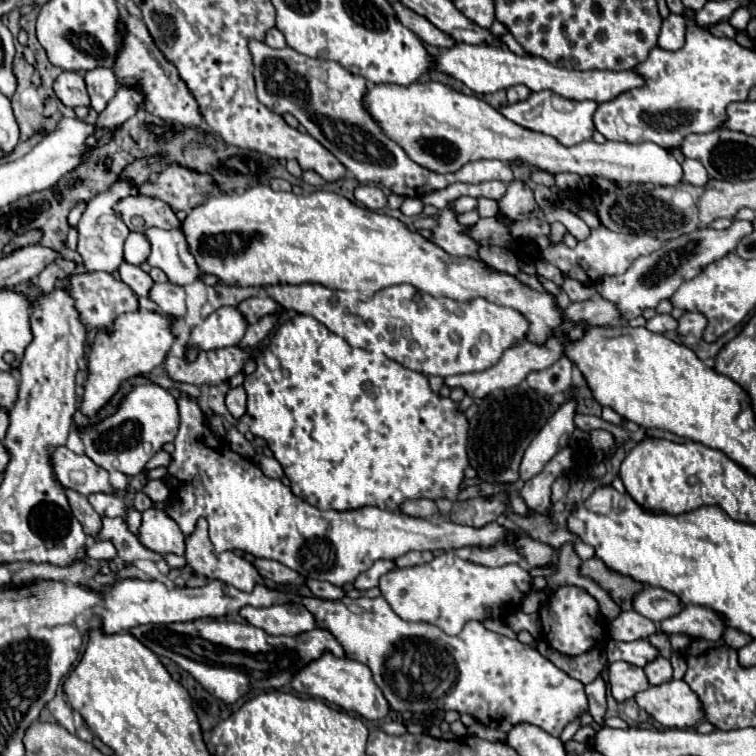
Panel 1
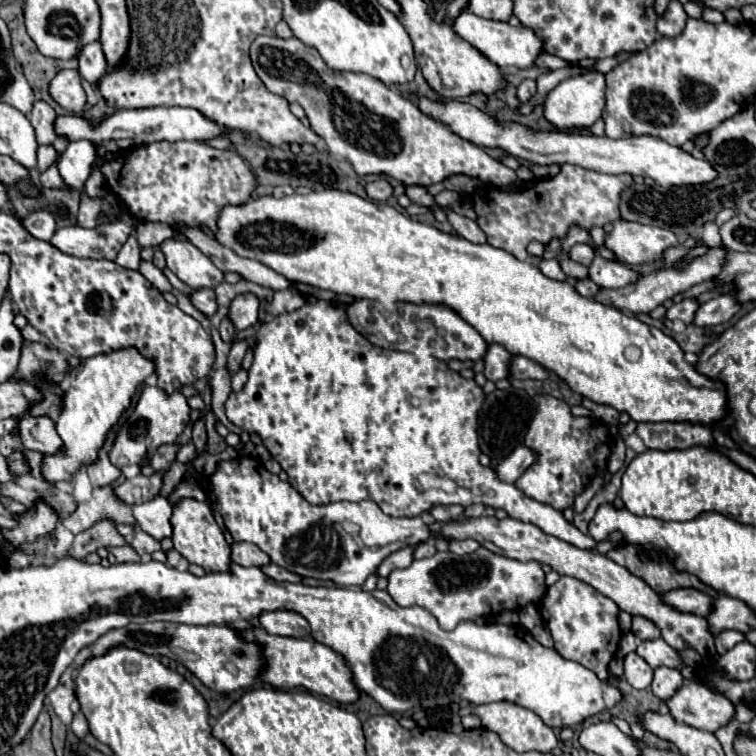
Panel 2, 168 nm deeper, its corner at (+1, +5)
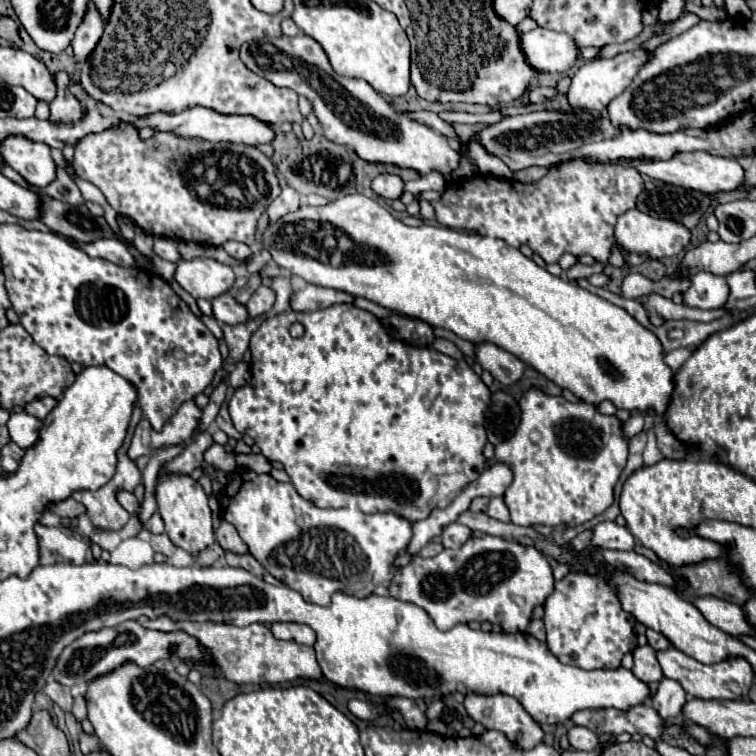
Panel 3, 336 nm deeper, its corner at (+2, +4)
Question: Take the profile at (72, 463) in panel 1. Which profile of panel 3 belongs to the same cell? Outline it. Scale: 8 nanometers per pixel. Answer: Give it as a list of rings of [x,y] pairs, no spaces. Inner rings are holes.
[[[18,412],[12,414],[8,420],[8,430],[10,430],[10,438],[20,446],[20,448],[30,448],[32,440],[36,440],[38,430],[42,428],[42,420],[28,416],[26,412]]]

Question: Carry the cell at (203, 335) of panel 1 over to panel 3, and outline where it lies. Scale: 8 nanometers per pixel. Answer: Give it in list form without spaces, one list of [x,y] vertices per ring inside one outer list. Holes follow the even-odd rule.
[[[260,286],[260,288],[250,296],[250,300],[248,300],[248,304],[246,304],[248,318],[254,320],[256,316],[268,312],[268,310],[272,308],[272,304],[274,304],[274,292],[272,292],[270,288],[266,288],[266,286]]]

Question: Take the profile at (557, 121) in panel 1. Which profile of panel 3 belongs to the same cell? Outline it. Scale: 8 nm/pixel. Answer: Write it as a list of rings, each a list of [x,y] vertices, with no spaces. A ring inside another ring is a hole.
[[[634,50],[634,52],[626,52],[626,54],[618,54],[610,60],[602,60],[602,58],[594,58],[588,60],[584,66],[580,66],[572,78],[572,84],[566,92],[568,104],[574,110],[586,110],[586,112],[600,112],[608,106],[610,100],[614,100],[616,96],[620,96],[628,84],[632,82],[632,78],[636,76],[640,64],[644,64],[650,56],[644,56],[644,52]]]

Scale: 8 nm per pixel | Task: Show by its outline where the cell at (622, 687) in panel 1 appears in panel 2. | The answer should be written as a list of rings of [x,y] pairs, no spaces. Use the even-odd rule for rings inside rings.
[[[629,653],[625,657],[625,679],[635,689],[647,689],[653,681],[653,667],[649,667],[649,663],[645,663],[637,653]]]

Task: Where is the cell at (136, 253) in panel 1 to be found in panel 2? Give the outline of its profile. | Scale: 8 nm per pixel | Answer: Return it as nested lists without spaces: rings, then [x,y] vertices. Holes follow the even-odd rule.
[[[141,221],[137,225],[137,241],[141,247],[159,247],[163,241],[173,237],[173,229],[167,223]]]

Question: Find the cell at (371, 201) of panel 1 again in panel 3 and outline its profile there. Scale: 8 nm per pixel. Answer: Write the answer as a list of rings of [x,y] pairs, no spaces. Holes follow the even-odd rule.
[[[380,174],[372,180],[372,192],[386,198],[386,200],[398,200],[402,190],[404,190],[404,182],[398,176]]]

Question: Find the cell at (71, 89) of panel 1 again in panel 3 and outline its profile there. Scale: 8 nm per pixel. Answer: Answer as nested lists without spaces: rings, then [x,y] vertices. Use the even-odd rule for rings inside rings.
[[[60,72],[56,76],[58,94],[50,102],[50,120],[52,122],[76,122],[82,118],[82,106],[80,102],[70,94],[68,90],[68,76]]]

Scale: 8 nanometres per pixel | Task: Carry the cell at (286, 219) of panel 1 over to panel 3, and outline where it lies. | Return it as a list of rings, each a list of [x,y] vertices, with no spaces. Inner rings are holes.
[[[348,194],[326,206],[300,206],[276,222],[268,222],[268,228],[262,232],[262,248],[270,252],[280,268],[310,284],[362,296],[388,310],[446,328],[476,344],[496,344],[586,404],[594,406],[610,400],[616,408],[664,416],[672,402],[674,370],[664,362],[664,350],[654,332],[608,300],[552,276],[504,240],[428,224],[412,228],[374,200],[362,194]]]

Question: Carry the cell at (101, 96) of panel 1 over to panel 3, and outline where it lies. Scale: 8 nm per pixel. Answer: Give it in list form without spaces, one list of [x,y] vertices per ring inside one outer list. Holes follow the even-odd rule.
[[[92,2],[88,4],[88,16],[84,18],[84,24],[76,30],[76,36],[72,40],[72,50],[78,62],[88,60],[88,56],[94,52],[100,36],[104,32],[104,26],[100,24],[100,16],[96,16],[96,8],[92,8]]]

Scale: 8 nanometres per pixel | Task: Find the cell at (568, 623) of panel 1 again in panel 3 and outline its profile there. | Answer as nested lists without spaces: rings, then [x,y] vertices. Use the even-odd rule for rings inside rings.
[[[570,572],[560,582],[554,584],[554,592],[544,602],[544,624],[546,624],[546,642],[550,652],[562,662],[562,664],[576,664],[584,670],[598,670],[598,668],[618,668],[620,660],[626,652],[632,652],[636,648],[636,636],[632,632],[634,616],[624,612],[620,608],[620,602],[616,600],[616,592],[612,592],[612,586],[604,580],[602,574],[584,574],[584,572]]]

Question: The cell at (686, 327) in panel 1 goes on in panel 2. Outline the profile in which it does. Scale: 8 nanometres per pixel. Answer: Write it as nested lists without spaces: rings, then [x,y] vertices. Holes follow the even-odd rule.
[[[721,295],[713,301],[703,303],[697,309],[693,323],[699,325],[699,327],[727,323],[739,309],[741,309],[741,303],[737,303],[737,299],[733,299],[733,295]]]

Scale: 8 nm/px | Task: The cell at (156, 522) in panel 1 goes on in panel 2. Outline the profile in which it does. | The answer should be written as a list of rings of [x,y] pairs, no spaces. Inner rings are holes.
[[[157,496],[149,503],[141,503],[141,505],[133,505],[131,507],[133,517],[137,521],[137,525],[149,533],[151,537],[155,537],[157,541],[161,541],[163,537],[171,537],[171,501],[169,497]]]

